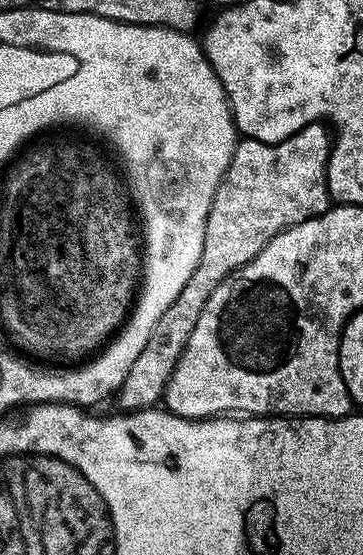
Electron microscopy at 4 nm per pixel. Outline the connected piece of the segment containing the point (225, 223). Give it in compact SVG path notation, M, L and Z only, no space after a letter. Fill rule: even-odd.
M310 122L303 130L283 142L261 142L243 137L235 146L232 160L216 188L216 196L212 196L212 208L208 208L208 220L204 224L204 252L200 252L200 264L196 264L196 272L192 272L180 296L172 300L172 308L168 308L168 312L160 316L156 328L152 328L152 336L148 336L144 352L140 352L140 356L132 363L128 377L116 395L119 411L157 407L163 401L168 380L184 352L184 344L188 344L188 336L192 336L192 328L196 328L196 320L200 320L200 312L204 312L204 304L208 304L208 296L216 292L216 288L229 274L253 260L281 230L304 224L304 220L312 220L330 209L332 199L326 183L326 169L331 145L331 131L322 122Z

